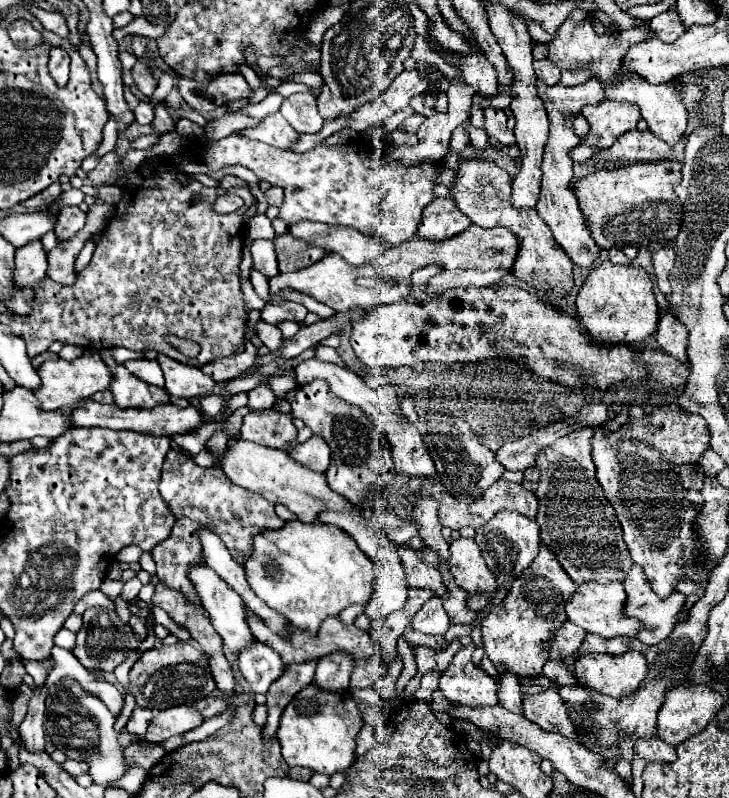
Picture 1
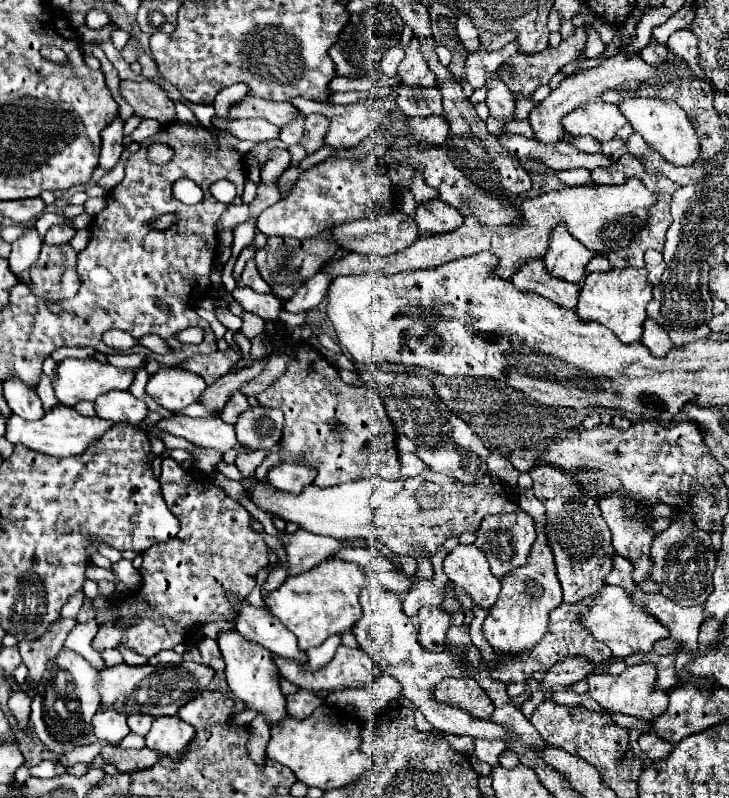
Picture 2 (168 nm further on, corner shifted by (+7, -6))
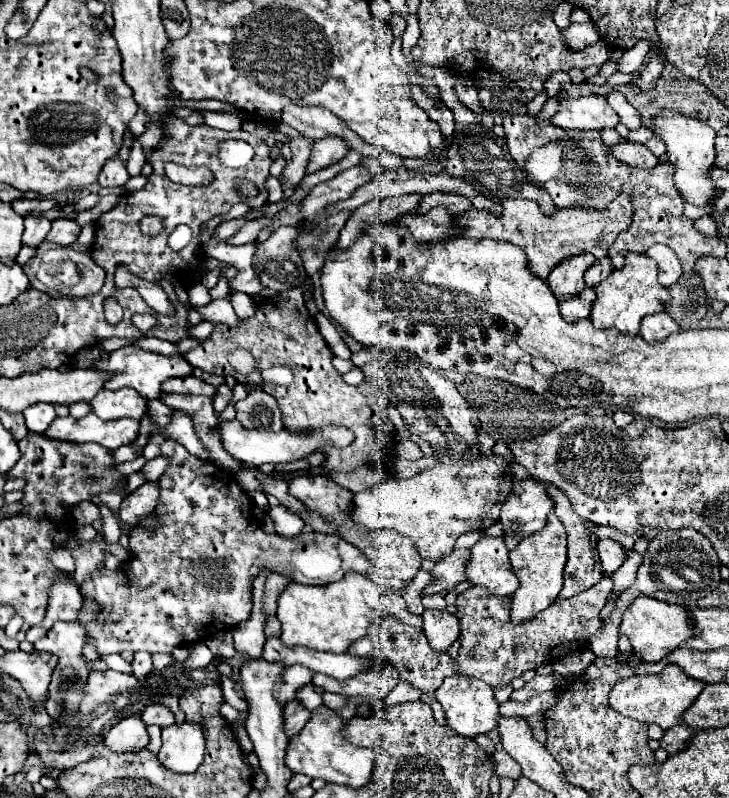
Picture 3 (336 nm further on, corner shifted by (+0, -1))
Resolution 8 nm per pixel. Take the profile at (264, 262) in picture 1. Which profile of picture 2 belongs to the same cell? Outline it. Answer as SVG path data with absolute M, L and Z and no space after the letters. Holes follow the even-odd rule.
M249 259L249 261L245 263L245 269L243 269L243 273L241 273L241 279L243 279L245 285L251 287L253 291L257 291L257 293L269 293L269 285L265 283L265 279L261 279L261 275L259 275L257 265L253 263L253 259Z

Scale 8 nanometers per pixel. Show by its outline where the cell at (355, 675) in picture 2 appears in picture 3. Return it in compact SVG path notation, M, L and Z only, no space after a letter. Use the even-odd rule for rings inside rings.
M382 662L344 682L328 678L324 674L314 674L312 682L332 694L340 694L340 696L348 696L348 698L366 696L366 698L372 698L374 702L382 704L386 700L386 696L390 694L390 690L394 690L394 686L400 682L400 678L398 678L398 670L392 664Z

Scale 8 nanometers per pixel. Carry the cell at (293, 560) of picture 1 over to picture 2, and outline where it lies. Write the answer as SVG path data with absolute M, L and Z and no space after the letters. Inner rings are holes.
M325 559L321 565L311 567L299 575L291 575L277 589L265 593L263 601L269 611L281 619L281 623L295 633L303 651L319 647L329 635L343 633L363 615L361 611L361 589L365 585L365 573L351 561Z

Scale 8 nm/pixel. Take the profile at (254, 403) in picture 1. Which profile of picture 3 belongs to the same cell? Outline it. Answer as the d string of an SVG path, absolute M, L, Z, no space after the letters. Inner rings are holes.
M226 384L218 386L218 392L214 396L214 410L220 414L230 404L230 400L232 400L232 390Z

